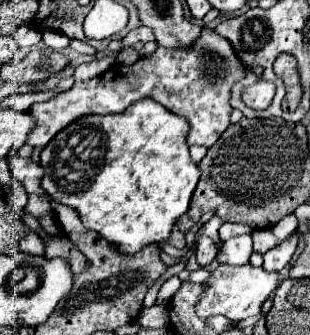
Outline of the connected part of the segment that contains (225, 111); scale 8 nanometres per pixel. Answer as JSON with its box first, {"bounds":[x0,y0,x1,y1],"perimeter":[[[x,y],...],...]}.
{"bounds":[26,28,264,148],"perimeter":[[[202,28],[202,34],[188,48],[176,50],[176,48],[158,46],[156,52],[148,58],[142,56],[130,66],[114,64],[110,70],[88,82],[74,82],[70,90],[60,92],[46,102],[32,104],[28,114],[34,118],[36,124],[30,130],[26,144],[46,146],[48,140],[52,140],[58,134],[58,130],[62,130],[72,120],[84,114],[122,112],[132,102],[148,96],[160,102],[170,112],[180,114],[190,122],[190,132],[186,138],[188,144],[198,144],[208,148],[230,126],[232,86],[250,72],[262,74],[264,68],[246,66],[226,38],[222,38],[212,28]]]}

